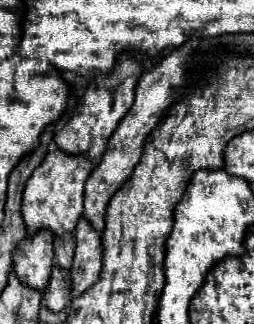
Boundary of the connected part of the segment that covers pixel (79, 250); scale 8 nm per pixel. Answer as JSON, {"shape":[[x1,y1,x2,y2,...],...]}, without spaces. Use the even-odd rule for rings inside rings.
{"shape":[[86,218,78,220,76,226,76,254,72,264,72,294,80,296,100,278,102,270,102,234,92,228]]}

